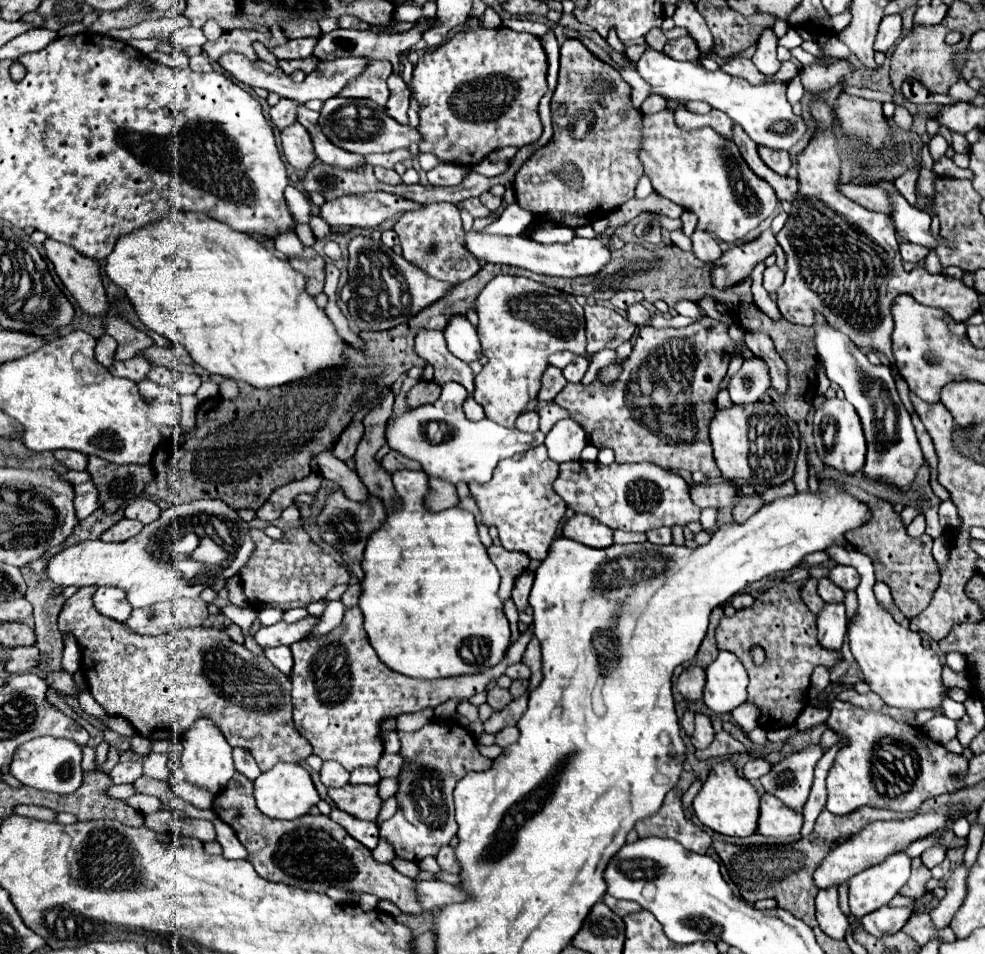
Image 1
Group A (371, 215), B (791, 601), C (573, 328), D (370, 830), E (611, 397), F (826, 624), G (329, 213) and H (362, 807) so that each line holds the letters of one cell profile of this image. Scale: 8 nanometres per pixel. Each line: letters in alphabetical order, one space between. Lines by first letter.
A G
B
C
D
E
F
H

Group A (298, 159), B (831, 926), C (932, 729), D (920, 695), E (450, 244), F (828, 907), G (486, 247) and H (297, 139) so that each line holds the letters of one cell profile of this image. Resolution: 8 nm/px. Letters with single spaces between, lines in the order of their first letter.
A H
B F
C
D
E
G

